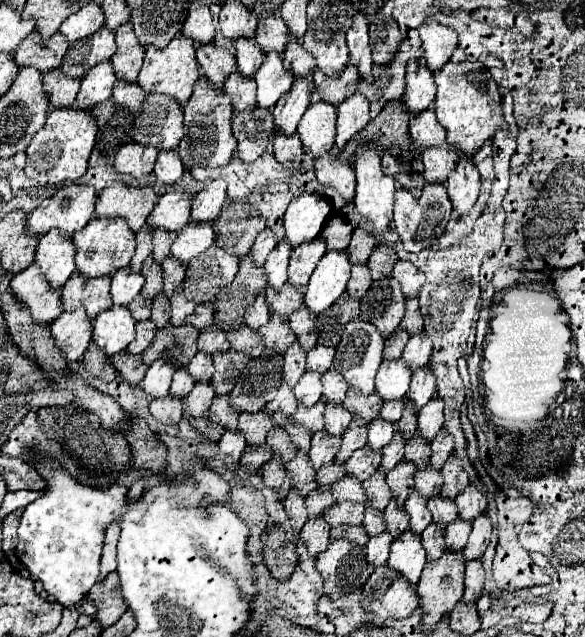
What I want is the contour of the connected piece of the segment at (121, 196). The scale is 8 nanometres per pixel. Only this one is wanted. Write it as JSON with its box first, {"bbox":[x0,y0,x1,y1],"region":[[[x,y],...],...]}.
{"bbox":[96,182,158,232],"region":[[[112,182],[100,192],[96,216],[124,216],[134,232],[146,222],[154,210],[158,194],[152,186],[134,186],[126,182]]]}

